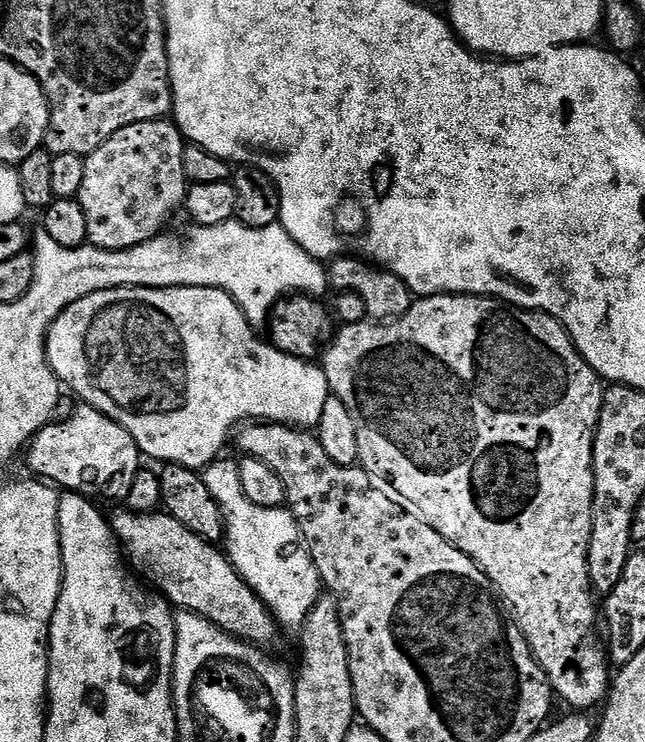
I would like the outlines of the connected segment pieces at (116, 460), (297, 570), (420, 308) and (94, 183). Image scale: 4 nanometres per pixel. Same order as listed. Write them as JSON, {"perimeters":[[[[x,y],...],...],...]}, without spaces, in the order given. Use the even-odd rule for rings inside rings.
{"perimeters":[[[[77,406],[74,414],[61,424],[48,424],[37,436],[32,437],[26,449],[29,473],[35,474],[41,481],[51,482],[69,492],[79,492],[89,498],[101,496],[104,500],[124,502],[130,494],[130,486],[135,475],[142,469],[142,453],[139,446],[130,438],[130,434],[118,422],[114,422],[106,414],[87,406]]],[[[224,459],[213,460],[202,475],[206,486],[210,486],[210,494],[222,506],[225,529],[248,536],[248,560],[235,561],[238,574],[251,583],[281,629],[299,630],[322,595],[320,575],[300,538],[300,528],[287,507],[254,506],[242,490],[237,461]]],[[[451,294],[446,296],[425,296],[417,299],[413,303],[412,309],[397,320],[343,325],[333,335],[327,347],[323,349],[322,367],[328,379],[331,395],[337,396],[346,406],[346,410],[350,410],[350,418],[354,418],[354,430],[358,430],[359,467],[369,472],[371,476],[375,476],[377,481],[394,486],[394,490],[398,490],[398,494],[402,494],[402,498],[406,498],[406,502],[410,506],[414,506],[416,513],[422,518],[426,518],[426,522],[431,528],[438,530],[438,534],[442,534],[442,538],[446,538],[455,548],[462,550],[462,554],[470,557],[488,575],[492,587],[502,597],[503,603],[505,605],[512,604],[513,610],[516,611],[514,619],[520,626],[520,633],[523,634],[530,646],[533,658],[540,663],[540,668],[548,675],[548,682],[552,685],[553,693],[559,699],[561,696],[572,707],[569,709],[592,710],[588,708],[594,707],[599,700],[601,703],[610,691],[610,672],[608,676],[610,661],[606,655],[605,645],[601,641],[599,644],[598,641],[592,640],[592,635],[596,632],[596,614],[598,618],[598,602],[596,606],[596,601],[598,600],[594,595],[590,574],[588,573],[588,547],[591,540],[592,503],[594,502],[594,434],[596,433],[598,418],[602,410],[602,398],[606,391],[606,384],[605,381],[600,379],[596,371],[584,361],[580,351],[576,349],[574,342],[568,337],[567,330],[553,316],[548,316],[545,312],[529,312],[526,308],[516,308],[512,304],[505,304],[502,300],[494,300],[491,296],[453,296]]],[[[171,119],[151,120],[150,122],[134,122],[134,126],[126,126],[126,130],[118,130],[98,150],[83,157],[85,173],[78,199],[86,214],[88,223],[88,243],[95,248],[106,250],[122,250],[133,248],[142,242],[150,242],[165,231],[168,219],[175,214],[184,203],[189,183],[182,170],[182,154],[186,141],[180,129]]]]}

